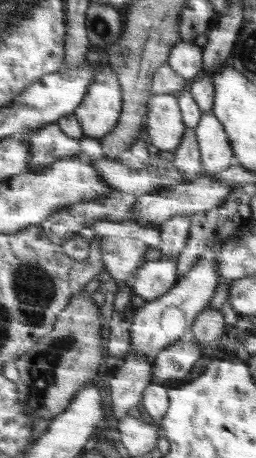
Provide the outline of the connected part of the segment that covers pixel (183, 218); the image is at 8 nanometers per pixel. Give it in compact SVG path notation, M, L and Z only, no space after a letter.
M178 214L159 225L161 241L158 243L163 258L178 258L189 237L191 216Z

